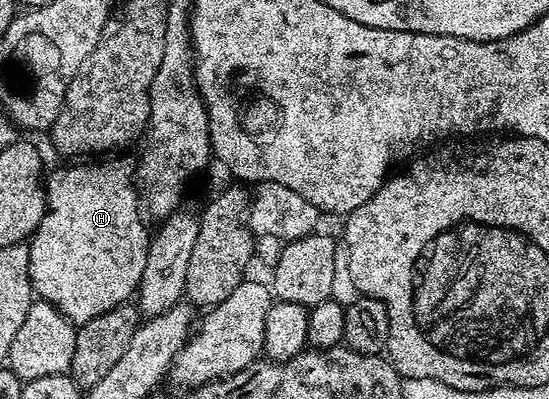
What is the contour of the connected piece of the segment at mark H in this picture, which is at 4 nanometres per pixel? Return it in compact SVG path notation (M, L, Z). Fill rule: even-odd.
M100 158L97 164L88 164L92 162L72 162L69 168L60 168L56 173L49 175L46 180L46 191L48 201L42 214L42 222L36 227L27 241L30 250L30 282L32 283L33 293L39 299L52 304L66 319L71 320L73 324L79 326L90 322L90 318L98 318L98 314L106 314L106 310L114 310L114 306L127 304L133 299L137 291L142 272L145 269L147 252L150 241L150 230L144 225L145 217L142 215L142 197L138 191L137 181L134 179L134 168L128 164L123 164L116 158Z

